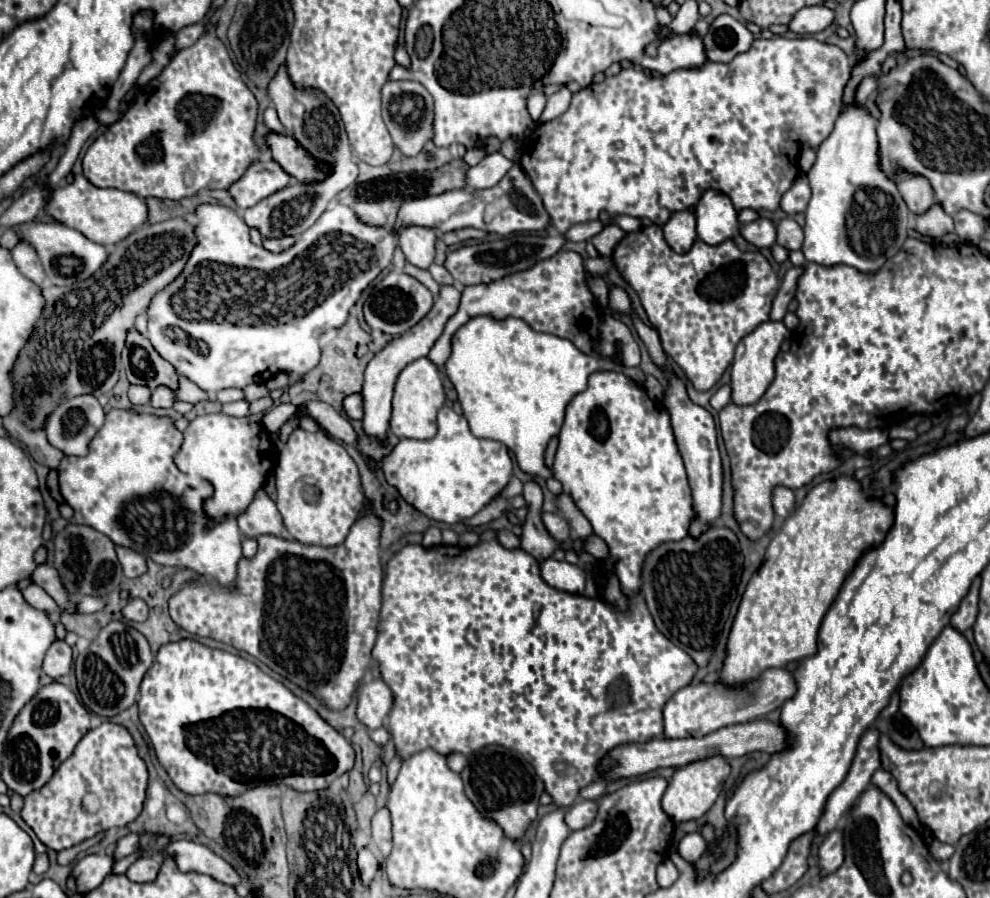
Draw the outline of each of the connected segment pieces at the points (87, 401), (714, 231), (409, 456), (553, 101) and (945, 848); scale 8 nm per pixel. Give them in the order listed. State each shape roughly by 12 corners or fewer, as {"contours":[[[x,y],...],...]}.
{"contours":[[[95,396],[67,398],[47,440],[85,456],[105,412]],[[703,192],[697,236],[711,246],[739,234],[737,210],[723,192]],[[443,406],[383,460],[427,518],[455,524],[511,480],[501,442]],[[569,88],[547,98],[541,122],[561,116],[569,108]],[[939,840],[929,844],[929,850],[939,862],[949,860],[955,852],[951,844]]]}

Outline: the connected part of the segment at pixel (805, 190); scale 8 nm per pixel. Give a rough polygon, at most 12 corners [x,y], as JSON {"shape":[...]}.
{"shape":[[801,174],[783,194],[781,210],[787,216],[805,212],[811,198],[807,176]]}

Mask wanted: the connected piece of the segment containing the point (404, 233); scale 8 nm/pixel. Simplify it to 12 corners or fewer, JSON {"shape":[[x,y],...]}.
{"shape":[[423,226],[399,230],[399,246],[417,268],[435,256],[435,230]]}

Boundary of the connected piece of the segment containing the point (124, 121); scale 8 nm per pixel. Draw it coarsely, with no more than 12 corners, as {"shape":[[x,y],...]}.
{"shape":[[215,34],[179,50],[83,158],[181,200],[259,160],[257,102]]}

